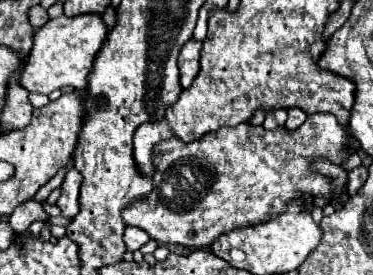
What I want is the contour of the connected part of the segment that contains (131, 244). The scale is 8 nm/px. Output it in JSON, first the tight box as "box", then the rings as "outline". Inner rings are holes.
{"box":[123,226,149,252],"outline":[[[127,226],[123,240],[125,240],[127,250],[135,252],[135,250],[139,250],[143,244],[149,242],[149,236],[147,236],[147,232],[143,232],[143,230],[137,228],[137,226]]]}

